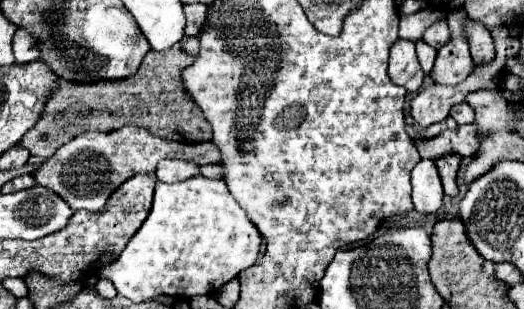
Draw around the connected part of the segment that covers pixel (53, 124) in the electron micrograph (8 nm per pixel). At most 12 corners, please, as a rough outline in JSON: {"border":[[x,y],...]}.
{"border":[[181,44],[137,74],[61,80],[19,146],[49,158],[87,130],[207,142]]}

